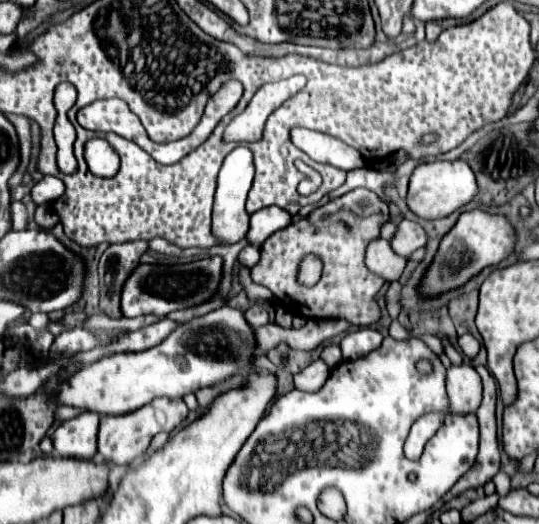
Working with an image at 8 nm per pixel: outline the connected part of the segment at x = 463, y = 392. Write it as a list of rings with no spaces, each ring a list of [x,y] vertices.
[[[467,359],[447,369],[447,395],[453,413],[475,413],[481,405],[481,379]]]

